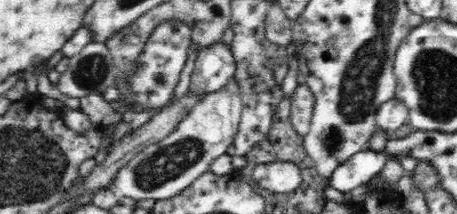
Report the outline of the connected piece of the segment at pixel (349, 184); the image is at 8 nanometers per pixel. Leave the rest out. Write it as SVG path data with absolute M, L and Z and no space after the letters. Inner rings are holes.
M365 149L357 152L331 173L329 186L347 196L349 192L361 188L376 178L385 163L387 156L382 151Z

